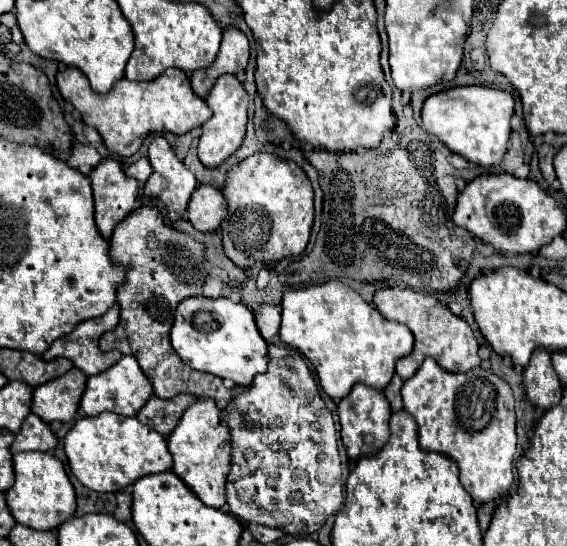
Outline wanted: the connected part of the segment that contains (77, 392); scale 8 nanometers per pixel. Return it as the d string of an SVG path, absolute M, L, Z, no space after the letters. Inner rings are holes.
M71 368L67 374L35 388L31 410L45 422L69 422L79 410L85 384L87 376L79 368Z

